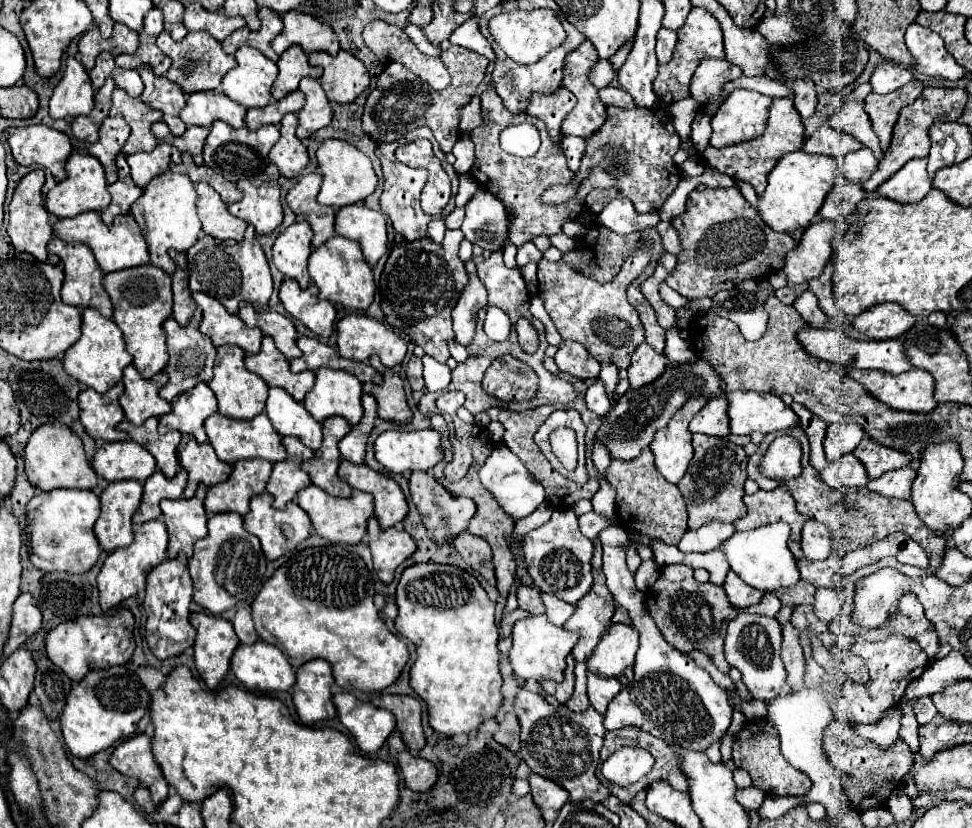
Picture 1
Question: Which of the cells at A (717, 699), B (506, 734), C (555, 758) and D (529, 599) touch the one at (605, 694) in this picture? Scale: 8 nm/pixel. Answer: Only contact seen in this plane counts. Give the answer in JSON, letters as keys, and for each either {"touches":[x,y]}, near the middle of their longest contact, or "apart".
{"A":{"touches":[611,700]},"B":"apart","C":{"touches":[595,709]},"D":"apart"}

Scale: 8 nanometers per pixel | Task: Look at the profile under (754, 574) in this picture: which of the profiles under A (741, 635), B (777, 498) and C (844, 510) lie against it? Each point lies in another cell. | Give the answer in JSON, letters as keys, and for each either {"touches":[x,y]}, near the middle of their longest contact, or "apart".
{"A":"apart","B":{"touches":[772,522]},"C":{"touches":[798,569]}}

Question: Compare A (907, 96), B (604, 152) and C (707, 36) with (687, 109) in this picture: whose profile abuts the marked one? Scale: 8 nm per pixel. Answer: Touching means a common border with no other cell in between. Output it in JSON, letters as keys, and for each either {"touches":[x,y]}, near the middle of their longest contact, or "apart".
{"A":"apart","B":{"touches":[673,125]},"C":{"touches":[678,100]}}

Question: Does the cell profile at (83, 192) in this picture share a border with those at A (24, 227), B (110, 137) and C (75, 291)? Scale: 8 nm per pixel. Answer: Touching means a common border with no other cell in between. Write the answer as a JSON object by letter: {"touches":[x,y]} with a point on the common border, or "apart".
{"A":{"touches":[47,210]},"B":{"touches":[101,164]},"C":"apart"}

